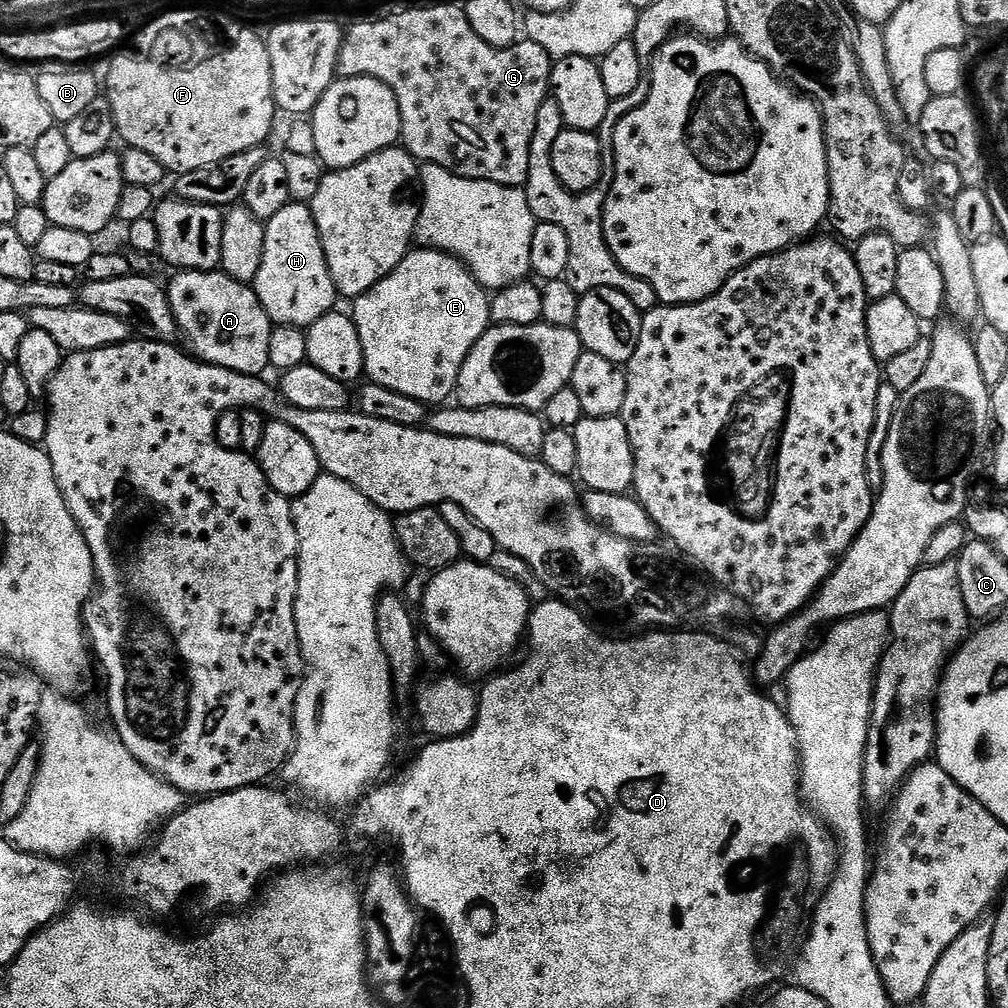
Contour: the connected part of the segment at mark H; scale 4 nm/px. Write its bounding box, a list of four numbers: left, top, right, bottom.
[254,202,338,330]

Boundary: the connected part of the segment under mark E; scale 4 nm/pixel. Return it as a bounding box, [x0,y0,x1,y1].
[350,246,490,406]

